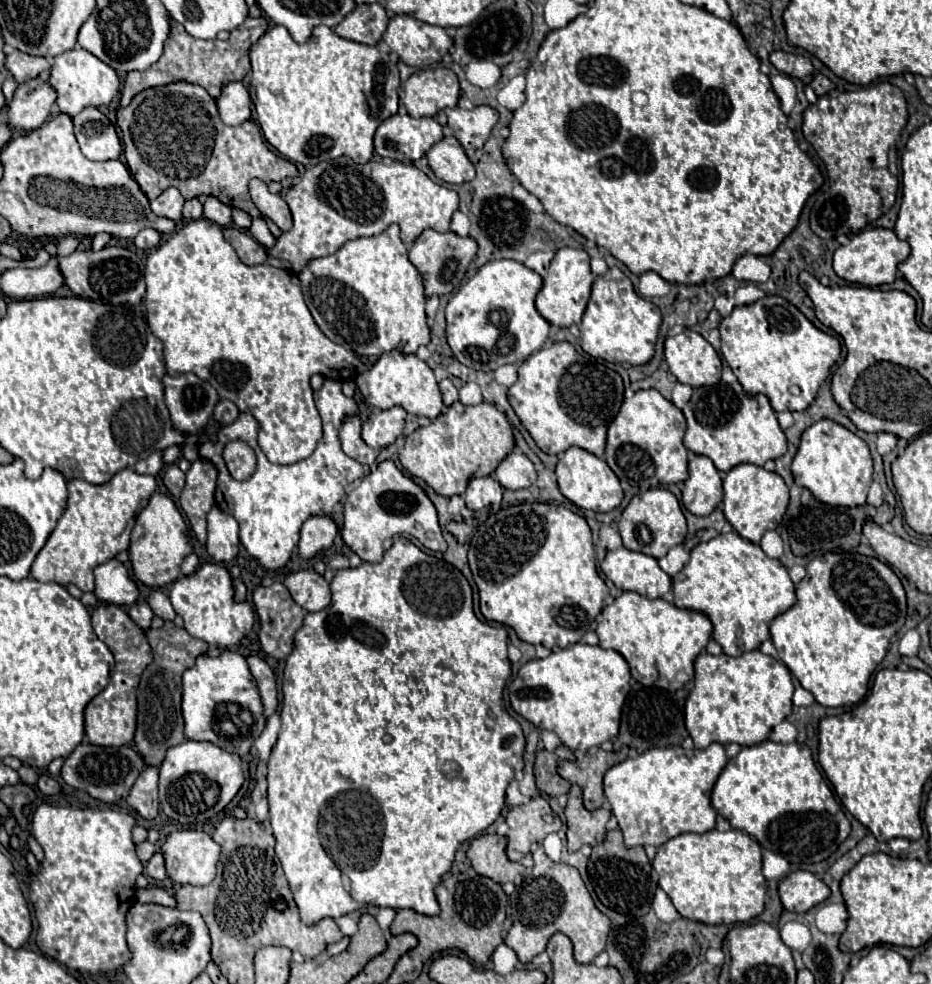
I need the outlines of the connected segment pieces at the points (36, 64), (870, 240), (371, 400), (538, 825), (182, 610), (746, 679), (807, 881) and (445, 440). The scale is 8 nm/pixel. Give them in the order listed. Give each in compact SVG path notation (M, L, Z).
M13 51L5 59L5 67L13 73L17 83L25 83L41 75L43 71L49 71L49 63L45 57L33 57L21 51Z
M865 229L857 235L851 237L851 241L835 251L833 257L833 269L835 273L849 281L849 283L859 283L867 287L879 287L885 283L893 283L897 279L897 265L905 261L911 253L911 247L907 241L901 241L891 229Z
M393 349L391 353L383 353L371 369L357 375L355 383L363 393L365 401L379 409L391 409L399 405L411 415L417 415L417 417L425 415L429 419L435 419L443 409L441 391L437 387L431 367L417 355L405 355L405 353L399 353L399 349Z
M535 797L525 805L517 805L507 813L509 843L507 857L521 861L533 843L541 843L549 833L561 829L561 819L543 797Z
M205 563L193 575L179 577L169 591L173 609L183 617L185 629L191 637L217 645L223 651L237 651L241 639L253 629L255 617L249 601L235 601L235 589L229 571L221 563Z
M759 649L739 657L701 653L695 661L693 683L695 687L685 703L685 727L697 749L705 749L711 743L761 743L793 711L791 697L795 689L791 671Z
M793 871L779 883L779 897L787 911L805 913L831 895L829 887L809 871Z
M485 401L473 407L453 403L447 413L441 413L431 425L419 427L407 435L399 461L411 475L425 479L439 495L453 497L465 491L477 471L481 477L491 475L513 447L513 427L495 405Z

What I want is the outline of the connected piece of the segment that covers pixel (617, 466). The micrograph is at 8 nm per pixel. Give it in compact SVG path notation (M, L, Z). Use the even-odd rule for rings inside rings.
M657 389L637 391L631 399L625 399L617 417L609 425L607 433L607 449L605 449L605 461L615 471L615 475L639 491L647 491L651 487L659 485L671 485L687 479L687 449L683 445L685 435L685 417L681 409L677 409L671 401L667 401Z

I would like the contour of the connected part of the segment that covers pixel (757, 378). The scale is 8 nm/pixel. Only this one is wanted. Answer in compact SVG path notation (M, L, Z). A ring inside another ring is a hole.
M779 295L735 307L719 325L721 353L749 395L767 395L775 411L807 409L841 357L837 337L817 329L793 303Z

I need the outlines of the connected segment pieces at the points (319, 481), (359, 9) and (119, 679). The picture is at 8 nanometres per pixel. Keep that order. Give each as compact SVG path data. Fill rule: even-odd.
M325 379L323 387L315 391L315 405L323 419L323 439L319 441L313 455L299 463L273 465L257 445L259 427L255 417L251 417L249 413L239 413L239 417L231 425L225 425L217 433L215 445L205 443L199 447L201 457L209 459L219 471L217 495L215 495L219 509L233 515L239 521L239 527L241 527L239 537L243 547L267 569L281 569L289 561L291 551L297 547L301 525L313 515L331 515L333 507L343 499L345 489L353 481L365 475L363 465L347 457L339 441L341 419L345 415L357 413L357 403L343 395L339 381ZM235 439L245 439L245 443L257 455L257 471L247 481L235 481L223 461L223 447Z
M369 3L357 5L337 27L335 33L343 39L351 39L365 45L375 45L383 37L383 29L387 29L387 13L383 5Z
M101 603L91 613L93 629L97 637L111 649L115 657L115 671L111 675L111 685L107 685L91 703L85 707L85 735L89 743L101 747L121 747L133 741L137 723L137 687L143 669L151 663L151 647L145 639L143 629L139 629L125 609L119 605Z

